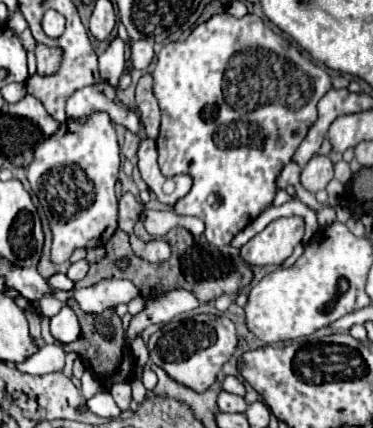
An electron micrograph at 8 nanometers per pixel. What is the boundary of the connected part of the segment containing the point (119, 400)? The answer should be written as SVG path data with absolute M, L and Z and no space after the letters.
M128 382L114 384L114 386L110 388L110 394L114 396L114 400L116 400L116 406L118 406L120 410L128 410L128 408L130 408L132 392L130 392L130 384L128 384Z

